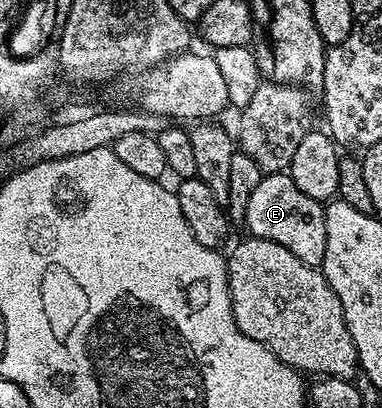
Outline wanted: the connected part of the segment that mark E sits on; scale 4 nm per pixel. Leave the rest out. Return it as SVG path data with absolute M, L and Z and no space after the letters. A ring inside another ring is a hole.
M285 172L262 175L259 186L255 186L251 193L251 202L247 202L243 224L249 227L250 237L279 242L279 246L287 246L295 258L308 264L320 266L323 262L327 250L327 222L322 201L307 198L307 194L303 194Z

